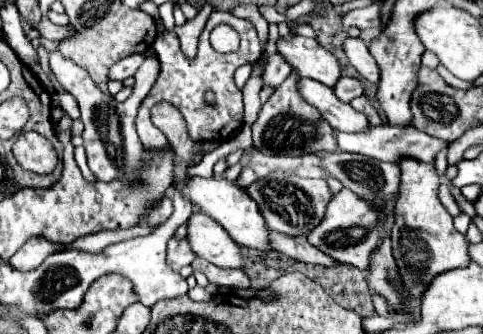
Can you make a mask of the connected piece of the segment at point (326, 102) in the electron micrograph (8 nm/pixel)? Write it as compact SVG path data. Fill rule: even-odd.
M301 76L297 80L297 92L303 96L305 102L315 106L319 110L319 114L323 114L323 118L327 122L331 122L331 126L335 130L355 132L355 130L365 130L369 126L369 122L363 114L353 110L351 104L343 104L333 94L333 90L329 86L323 86L321 82Z

